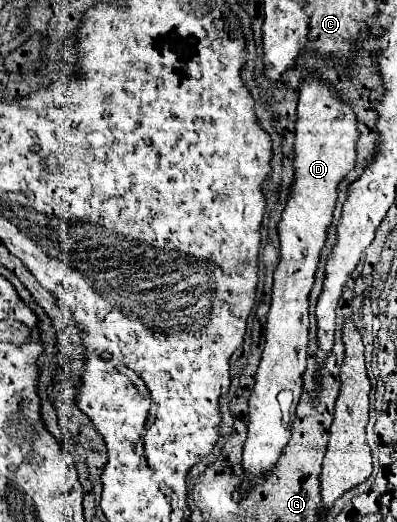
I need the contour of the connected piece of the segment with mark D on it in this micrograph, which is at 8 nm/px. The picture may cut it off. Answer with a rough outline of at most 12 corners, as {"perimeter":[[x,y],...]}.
{"perimeter":[[299,87],[293,185],[277,225],[265,349],[249,399],[239,501],[289,441],[309,291],[337,183],[355,167],[351,105]]}

